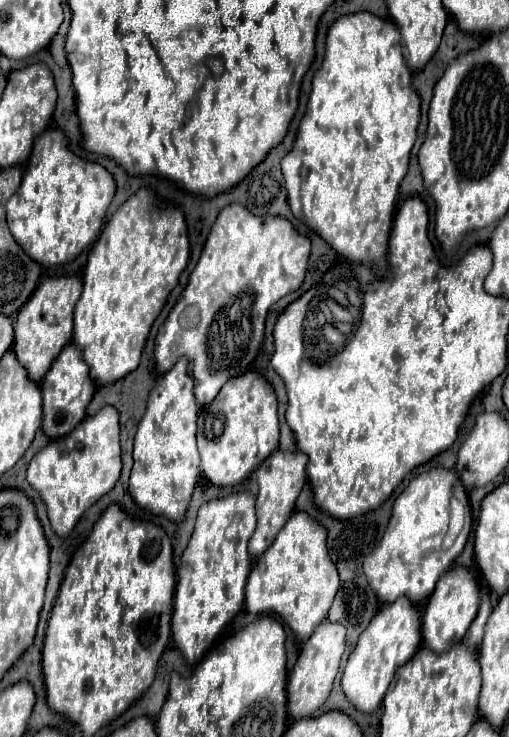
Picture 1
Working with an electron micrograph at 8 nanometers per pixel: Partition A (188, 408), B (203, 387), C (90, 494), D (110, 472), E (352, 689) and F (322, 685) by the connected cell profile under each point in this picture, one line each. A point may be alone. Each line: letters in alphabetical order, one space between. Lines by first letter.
A
B
C D
E
F

